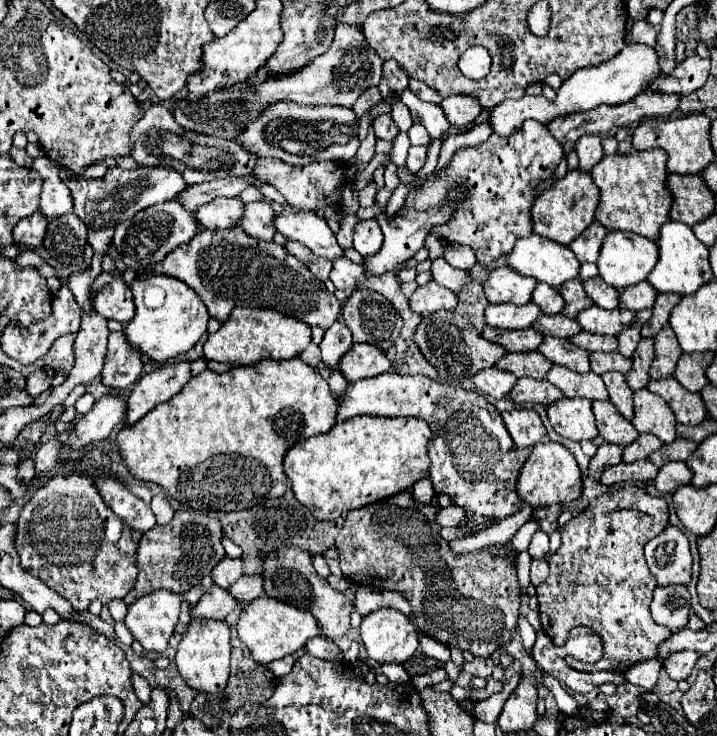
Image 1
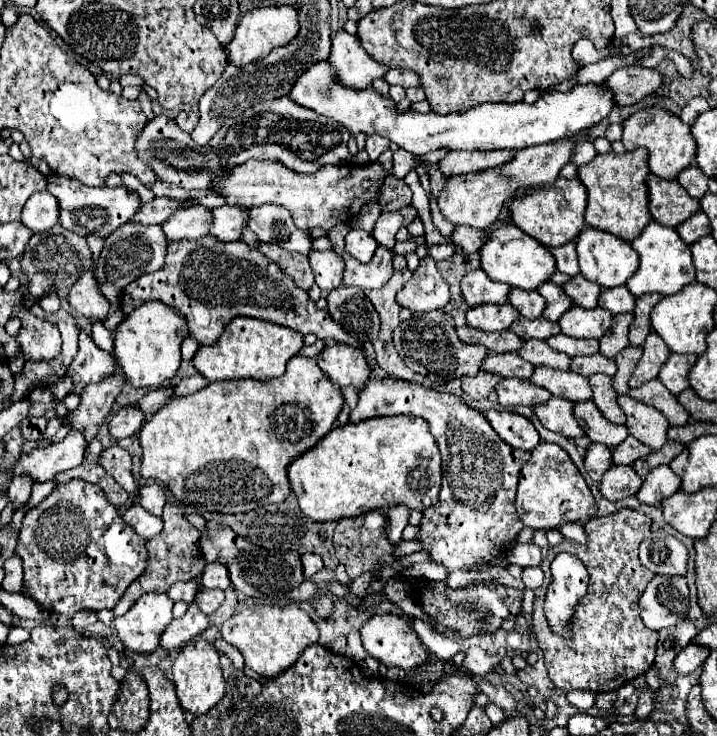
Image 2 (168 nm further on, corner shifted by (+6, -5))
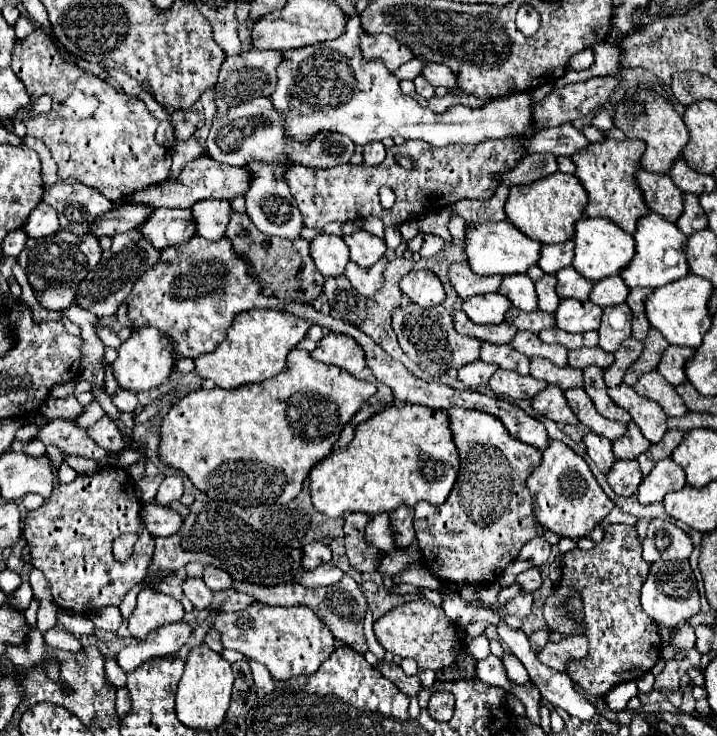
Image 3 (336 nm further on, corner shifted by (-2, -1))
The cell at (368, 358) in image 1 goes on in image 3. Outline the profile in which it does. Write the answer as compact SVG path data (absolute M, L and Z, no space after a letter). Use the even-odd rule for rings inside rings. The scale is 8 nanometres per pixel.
M327 333L319 343L317 349L311 353L313 359L321 363L337 365L351 375L359 375L365 369L365 353L357 345L353 337L343 333Z

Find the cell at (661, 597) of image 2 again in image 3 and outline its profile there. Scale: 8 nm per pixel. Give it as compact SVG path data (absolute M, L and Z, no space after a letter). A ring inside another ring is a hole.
M673 559L673 561L651 563L647 581L643 583L643 589L641 589L641 605L643 605L643 611L655 623L665 625L665 627L683 625L687 619L697 615L699 609L701 609L701 603L699 603L697 581L695 581L695 575L689 567L689 561Z

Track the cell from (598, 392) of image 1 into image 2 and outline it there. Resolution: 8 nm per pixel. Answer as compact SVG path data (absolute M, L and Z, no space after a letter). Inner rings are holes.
M535 367L535 373L531 375L529 381L539 387L545 387L553 397L565 397L573 403L591 399L591 387L587 383L587 377L575 375L573 371Z

